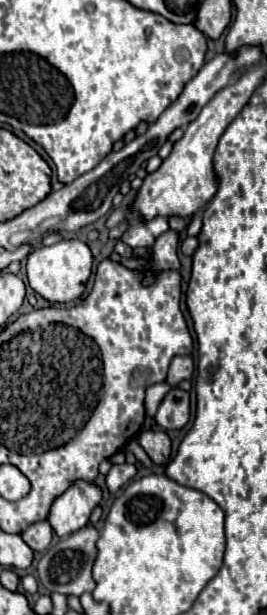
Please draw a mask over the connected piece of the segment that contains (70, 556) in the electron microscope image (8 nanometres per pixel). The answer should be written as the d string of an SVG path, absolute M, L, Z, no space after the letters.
M88 524L82 530L76 530L74 534L62 538L56 546L50 546L46 554L38 562L38 578L46 586L48 592L60 592L60 594L74 594L80 596L84 592L94 590L94 578L92 578L92 564L96 558L96 540L98 530Z

